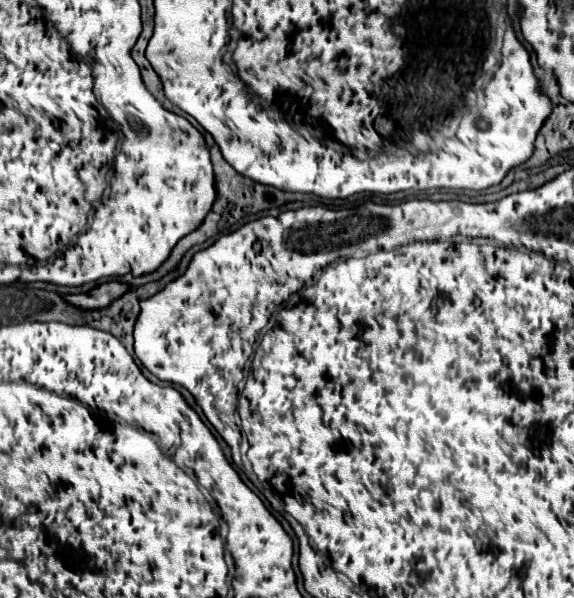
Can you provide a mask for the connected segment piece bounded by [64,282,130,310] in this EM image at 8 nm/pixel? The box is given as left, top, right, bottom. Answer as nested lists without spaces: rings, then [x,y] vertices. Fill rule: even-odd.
[[[104,282],[96,288],[92,288],[86,294],[68,294],[64,296],[70,304],[76,304],[76,308],[84,310],[96,310],[96,308],[106,308],[112,304],[116,298],[120,298],[130,286],[122,282]]]

